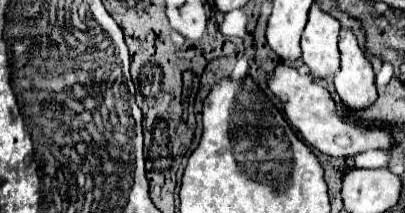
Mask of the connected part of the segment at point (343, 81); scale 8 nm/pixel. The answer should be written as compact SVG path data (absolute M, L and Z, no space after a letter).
M343 29L339 37L341 65L335 75L335 89L341 97L341 103L351 109L365 109L375 103L375 73L365 51L359 47L359 41L351 29Z

